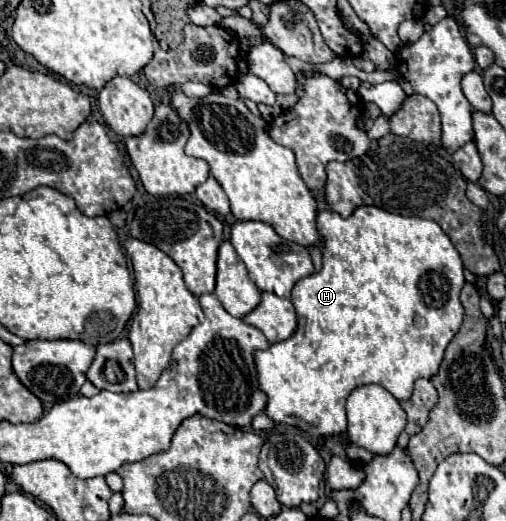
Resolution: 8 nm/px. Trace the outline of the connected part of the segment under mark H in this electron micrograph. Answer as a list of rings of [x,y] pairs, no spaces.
[[[359,207],[347,219],[335,211],[321,211],[317,215],[317,231],[325,245],[323,269],[301,279],[291,293],[299,319],[295,333],[263,351],[257,349],[253,357],[259,389],[267,395],[263,413],[273,423],[293,425],[309,433],[317,447],[321,447],[327,437],[345,433],[347,419],[343,409],[355,387],[377,383],[397,401],[407,401],[415,379],[431,377],[439,371],[443,351],[463,323],[459,293],[465,279],[457,249],[441,227],[429,219],[401,217],[379,207]]]

